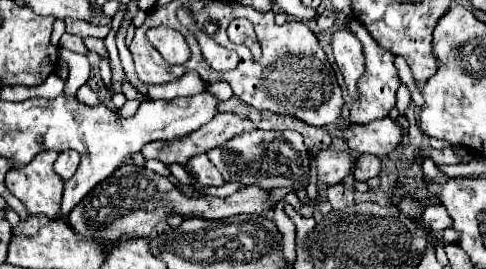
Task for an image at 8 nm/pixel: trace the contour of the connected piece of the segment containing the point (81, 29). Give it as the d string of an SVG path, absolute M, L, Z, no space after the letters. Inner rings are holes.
M66 19L66 31L72 35L78 35L82 39L86 37L100 37L104 39L111 29L111 24L105 26L96 26L86 23L86 21L76 21L76 19Z

